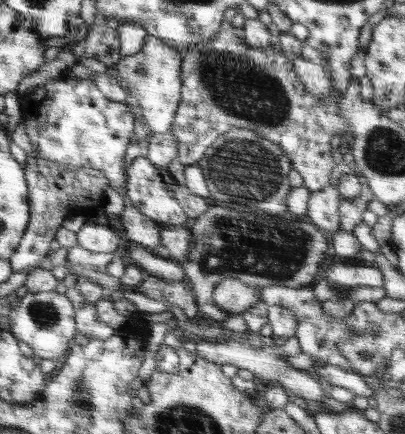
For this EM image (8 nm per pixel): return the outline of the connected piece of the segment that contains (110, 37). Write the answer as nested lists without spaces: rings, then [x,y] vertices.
[[[94,22],[84,40],[66,45],[72,49],[76,58],[80,55],[86,55],[88,58],[94,57],[108,68],[116,64],[121,57],[118,29],[108,27],[105,22]]]

